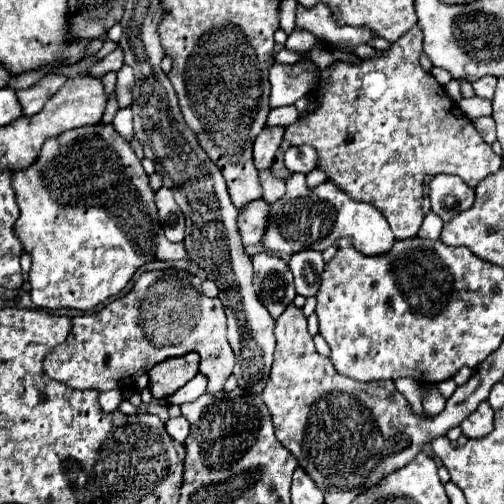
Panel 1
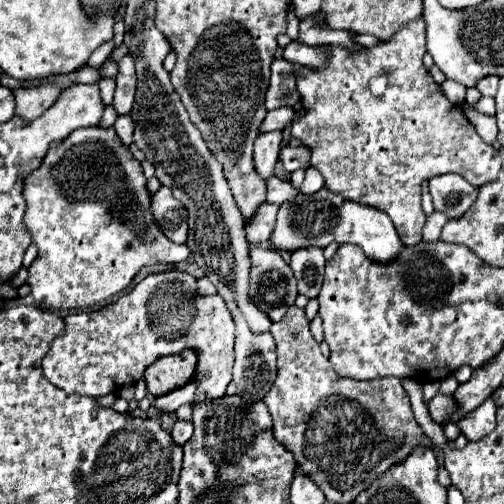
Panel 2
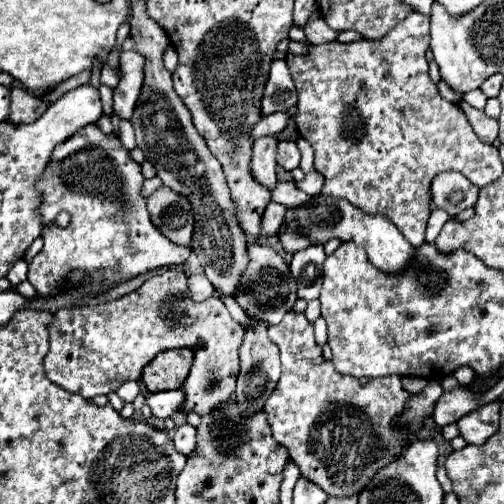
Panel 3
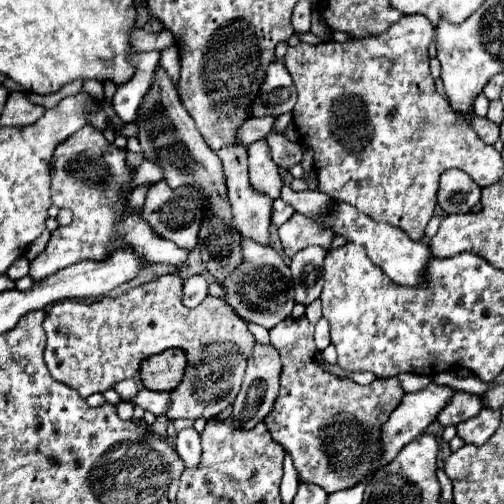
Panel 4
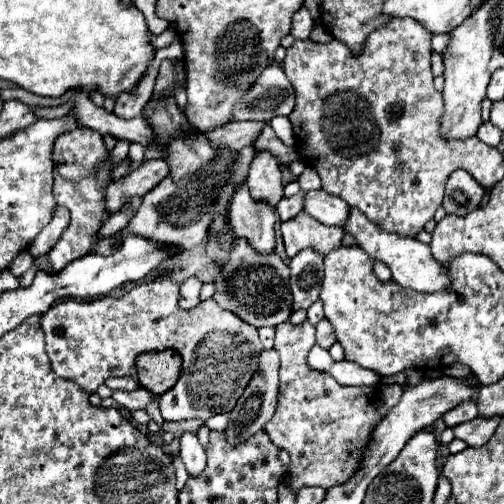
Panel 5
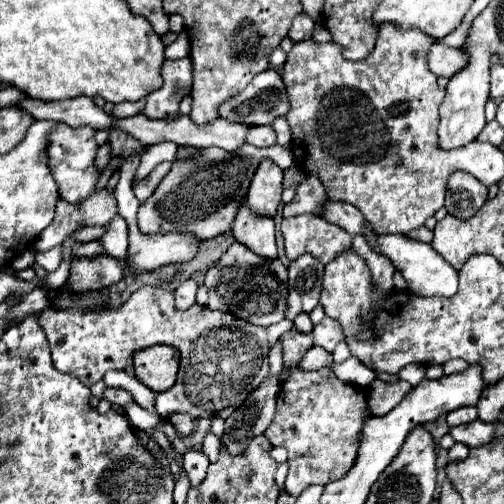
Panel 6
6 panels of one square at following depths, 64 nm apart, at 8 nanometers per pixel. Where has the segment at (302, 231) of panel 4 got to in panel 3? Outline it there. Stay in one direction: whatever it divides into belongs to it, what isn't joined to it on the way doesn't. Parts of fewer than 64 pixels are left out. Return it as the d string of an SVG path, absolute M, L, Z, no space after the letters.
M290 224L288 228L280 228L278 236L280 236L280 242L288 254L294 254L294 252L310 246L310 240L296 232L296 224Z

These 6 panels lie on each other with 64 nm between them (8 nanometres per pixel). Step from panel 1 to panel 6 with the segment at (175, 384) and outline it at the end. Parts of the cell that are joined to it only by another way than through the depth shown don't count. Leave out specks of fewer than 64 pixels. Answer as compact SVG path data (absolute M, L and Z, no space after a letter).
M152 346L136 352L136 378L154 392L164 392L176 382L180 352L172 346Z

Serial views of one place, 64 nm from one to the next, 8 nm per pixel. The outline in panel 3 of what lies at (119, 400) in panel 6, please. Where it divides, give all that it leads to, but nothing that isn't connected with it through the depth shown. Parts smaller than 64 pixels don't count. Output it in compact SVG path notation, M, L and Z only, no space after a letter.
M180 388L180 390L170 390L170 392L146 394L146 404L154 412L154 416L168 418L180 410L180 404L184 404L184 392Z

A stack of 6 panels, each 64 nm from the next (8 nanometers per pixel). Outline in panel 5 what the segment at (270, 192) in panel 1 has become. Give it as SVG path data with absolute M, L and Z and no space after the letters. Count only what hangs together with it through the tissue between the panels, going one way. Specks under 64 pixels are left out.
M312 190L304 194L304 212L322 224L344 226L348 218L348 204L324 190Z

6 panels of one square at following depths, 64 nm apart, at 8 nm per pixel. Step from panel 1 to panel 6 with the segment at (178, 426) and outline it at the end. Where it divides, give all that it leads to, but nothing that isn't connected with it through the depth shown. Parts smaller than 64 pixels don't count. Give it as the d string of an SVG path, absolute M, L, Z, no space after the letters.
M190 448L186 454L184 454L184 470L190 478L190 484L200 484L206 476L206 468L208 468L208 456L202 452L202 450L196 450L196 448Z

